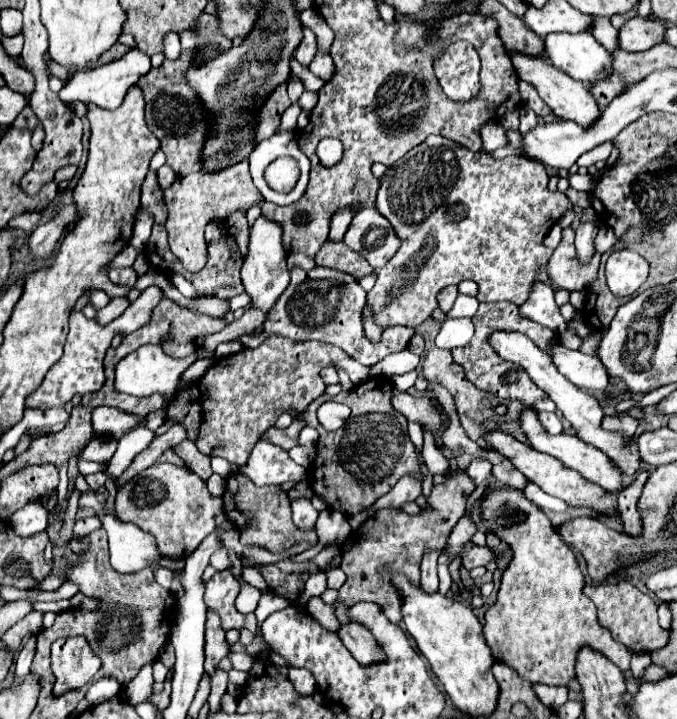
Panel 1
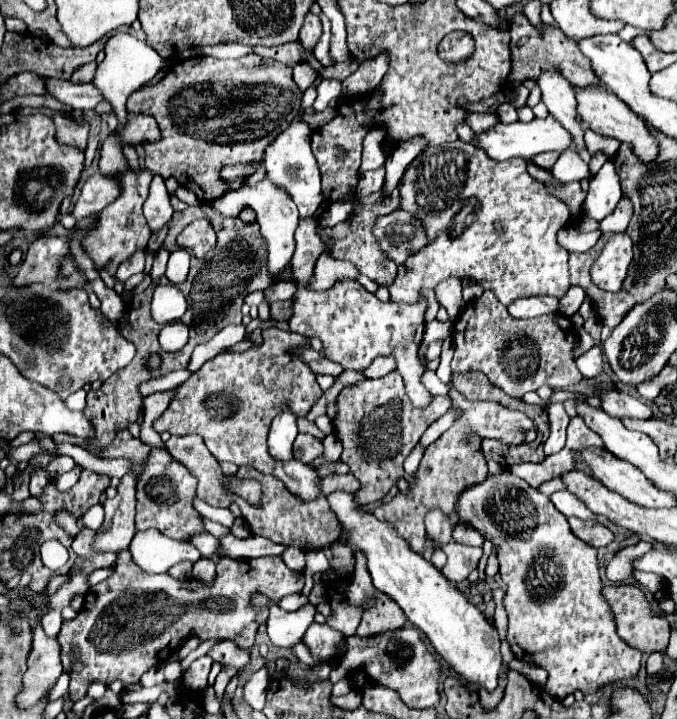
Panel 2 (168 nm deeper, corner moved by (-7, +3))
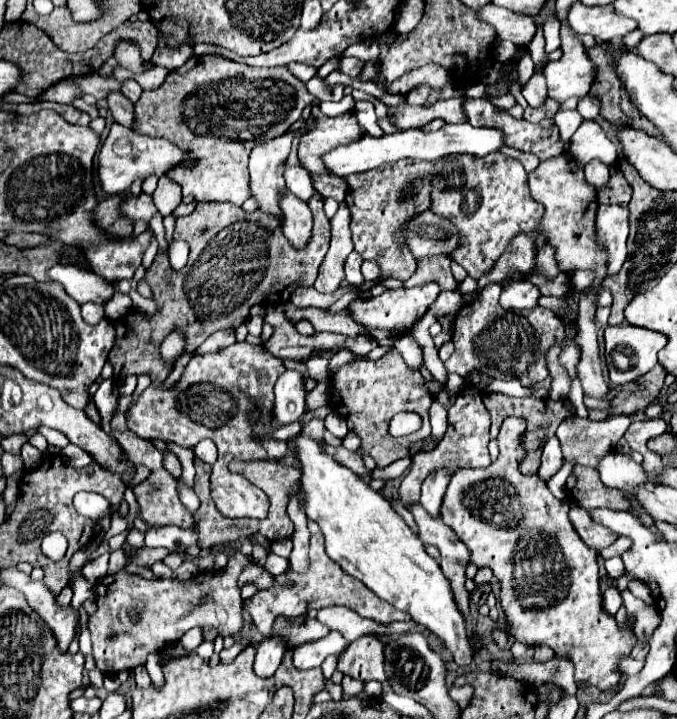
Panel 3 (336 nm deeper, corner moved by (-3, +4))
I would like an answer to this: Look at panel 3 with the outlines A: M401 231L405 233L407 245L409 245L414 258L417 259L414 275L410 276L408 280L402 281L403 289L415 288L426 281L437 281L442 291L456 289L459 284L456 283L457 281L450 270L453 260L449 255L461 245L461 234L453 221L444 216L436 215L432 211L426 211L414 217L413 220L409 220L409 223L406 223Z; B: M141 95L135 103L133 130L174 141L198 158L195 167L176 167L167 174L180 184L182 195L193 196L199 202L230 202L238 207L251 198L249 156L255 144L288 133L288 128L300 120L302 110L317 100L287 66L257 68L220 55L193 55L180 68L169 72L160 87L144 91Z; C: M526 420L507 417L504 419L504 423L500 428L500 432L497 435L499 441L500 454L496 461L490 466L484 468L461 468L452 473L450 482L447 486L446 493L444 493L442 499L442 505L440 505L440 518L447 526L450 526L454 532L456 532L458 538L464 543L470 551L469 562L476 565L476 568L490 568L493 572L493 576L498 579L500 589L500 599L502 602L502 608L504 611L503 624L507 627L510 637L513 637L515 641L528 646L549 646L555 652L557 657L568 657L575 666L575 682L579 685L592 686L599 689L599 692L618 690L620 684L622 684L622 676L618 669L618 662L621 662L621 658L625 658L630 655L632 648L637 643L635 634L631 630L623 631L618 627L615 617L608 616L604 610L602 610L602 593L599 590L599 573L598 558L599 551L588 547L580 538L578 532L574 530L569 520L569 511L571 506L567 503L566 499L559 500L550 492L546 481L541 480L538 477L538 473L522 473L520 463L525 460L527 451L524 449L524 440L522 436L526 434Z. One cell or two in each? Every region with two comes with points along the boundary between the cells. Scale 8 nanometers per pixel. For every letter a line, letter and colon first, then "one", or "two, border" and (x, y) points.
A: two, border (448, 256), (445, 254), (430, 254), (417, 259)
B: one
C: one

